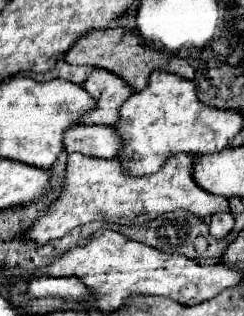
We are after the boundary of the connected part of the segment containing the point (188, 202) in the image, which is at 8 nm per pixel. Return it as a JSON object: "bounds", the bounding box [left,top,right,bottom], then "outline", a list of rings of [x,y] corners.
{"bounds":[24,153,228,243],"outline":[[[72,153],[66,167],[66,185],[62,195],[50,209],[36,221],[36,225],[24,235],[36,243],[48,243],[68,235],[74,227],[86,225],[90,221],[106,221],[120,225],[142,225],[170,211],[188,211],[200,219],[210,219],[214,213],[228,213],[228,199],[204,191],[194,181],[194,155],[182,153],[166,161],[164,169],[154,175],[130,177],[118,159],[86,157],[82,153]]]}

